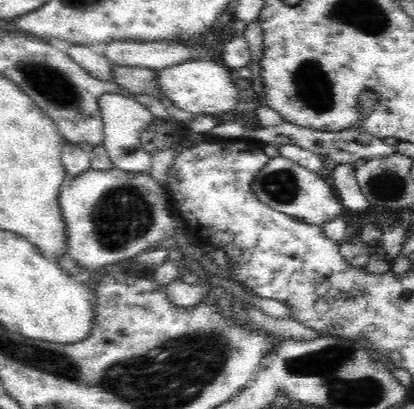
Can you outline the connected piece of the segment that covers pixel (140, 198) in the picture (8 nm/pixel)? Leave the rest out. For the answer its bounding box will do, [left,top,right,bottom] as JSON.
[60,168,176,270]

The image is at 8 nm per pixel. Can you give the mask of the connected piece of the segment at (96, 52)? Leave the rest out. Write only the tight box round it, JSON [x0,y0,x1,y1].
[67,45,116,81]

